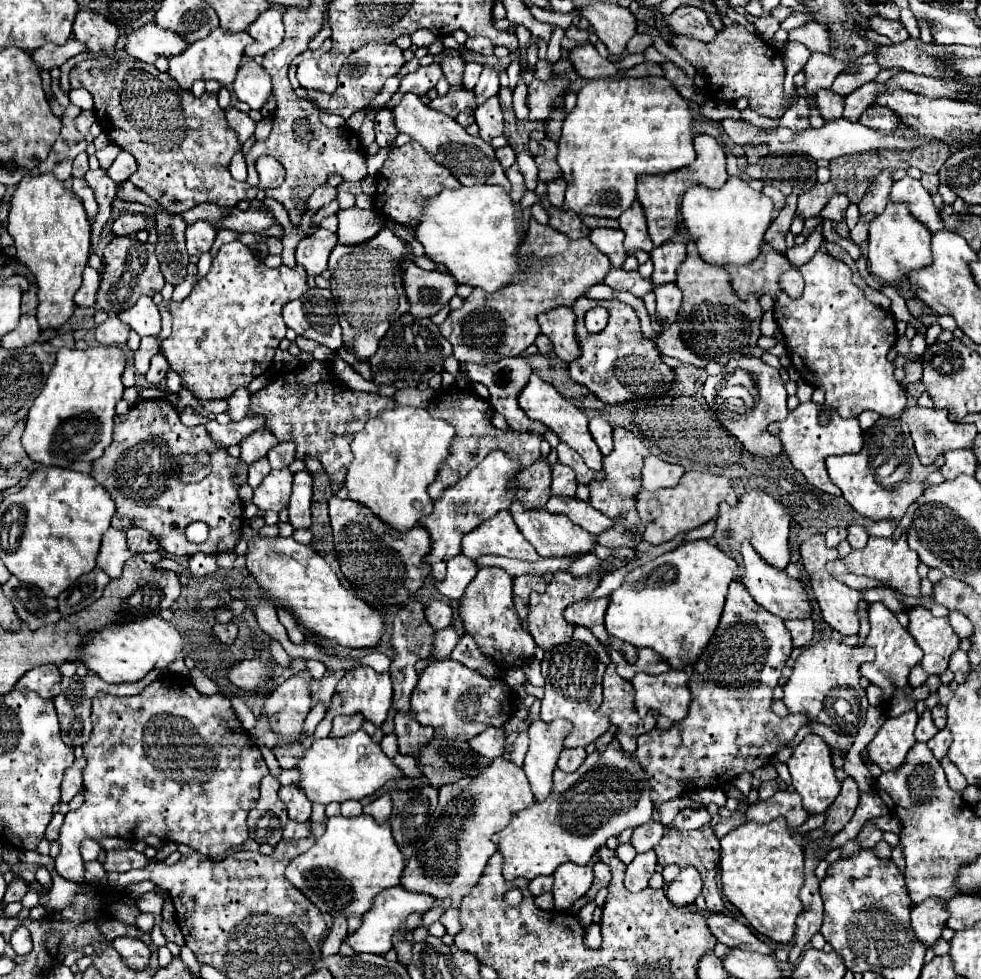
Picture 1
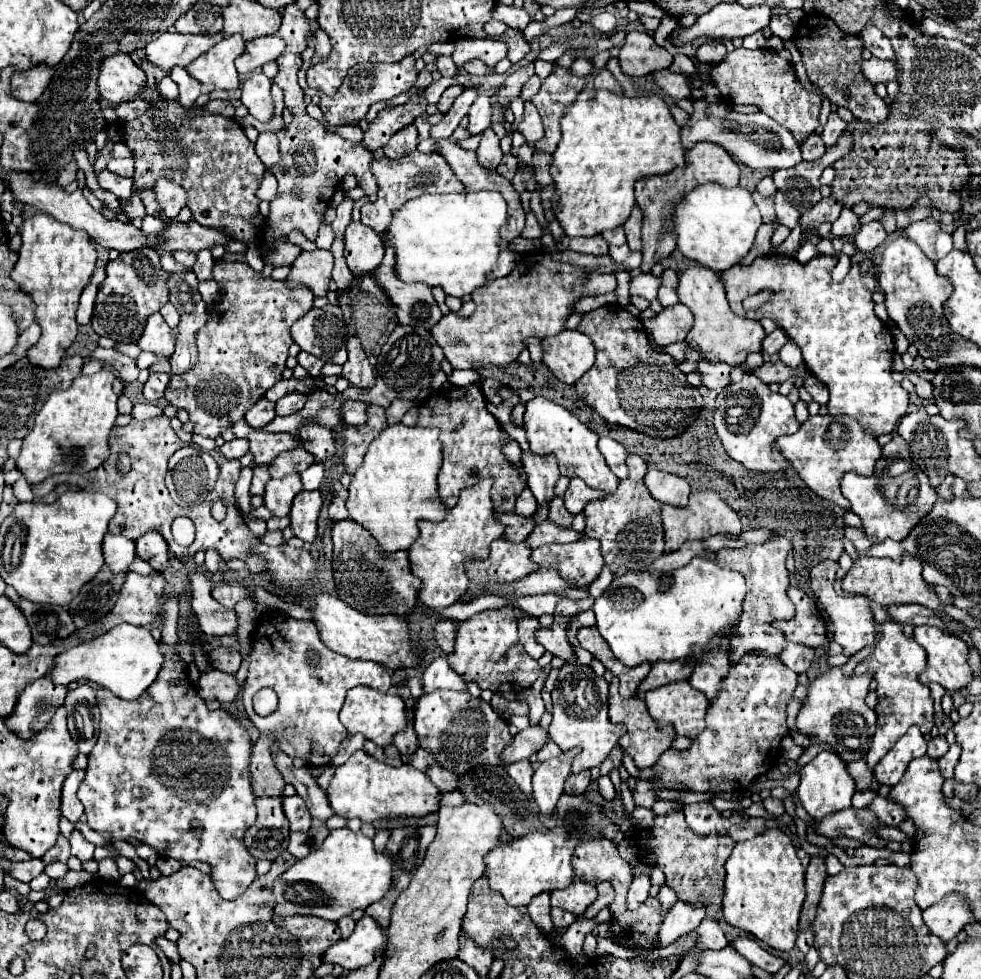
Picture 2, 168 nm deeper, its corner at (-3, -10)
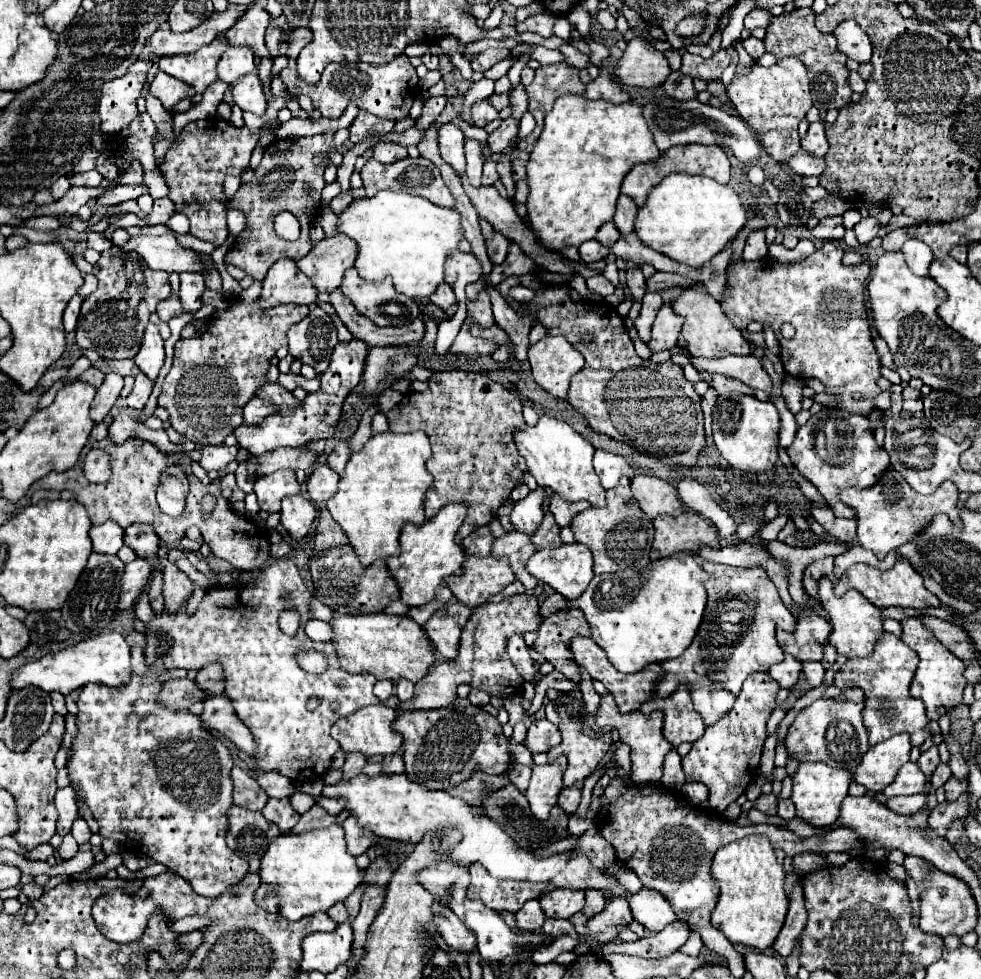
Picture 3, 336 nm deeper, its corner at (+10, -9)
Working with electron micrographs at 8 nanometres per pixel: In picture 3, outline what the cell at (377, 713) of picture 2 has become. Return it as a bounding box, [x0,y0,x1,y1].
[332,704,402,756]

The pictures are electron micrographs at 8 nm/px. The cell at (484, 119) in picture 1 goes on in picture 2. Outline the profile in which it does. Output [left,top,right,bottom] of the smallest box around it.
[477,127,501,167]

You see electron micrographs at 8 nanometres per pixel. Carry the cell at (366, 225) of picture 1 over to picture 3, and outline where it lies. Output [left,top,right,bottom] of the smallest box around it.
[298,234,356,292]

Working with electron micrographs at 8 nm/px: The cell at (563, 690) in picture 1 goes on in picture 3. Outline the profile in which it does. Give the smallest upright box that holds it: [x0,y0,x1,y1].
[548,692,612,786]

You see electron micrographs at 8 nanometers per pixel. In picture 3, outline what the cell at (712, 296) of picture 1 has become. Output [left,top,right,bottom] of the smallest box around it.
[674,288,750,358]

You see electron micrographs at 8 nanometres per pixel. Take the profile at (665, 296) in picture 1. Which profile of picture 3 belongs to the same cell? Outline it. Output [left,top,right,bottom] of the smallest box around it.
[648,306,682,352]

